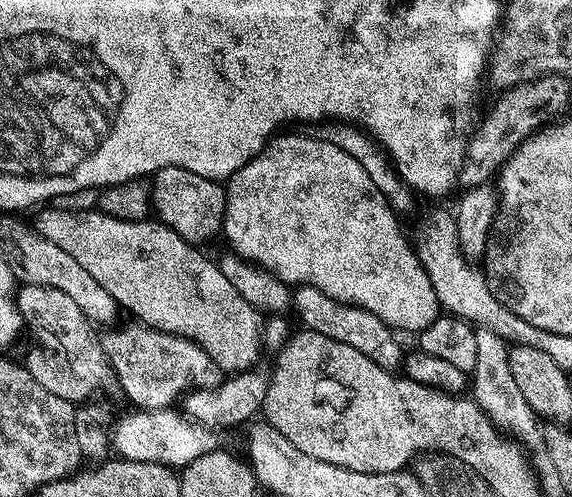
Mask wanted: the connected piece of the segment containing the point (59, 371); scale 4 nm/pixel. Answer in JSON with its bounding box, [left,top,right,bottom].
[16,284,113,403]

